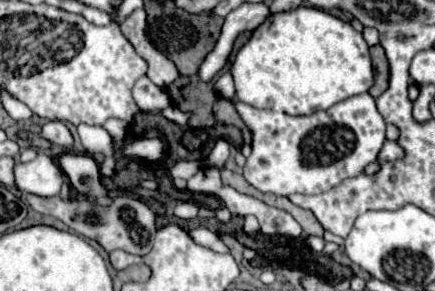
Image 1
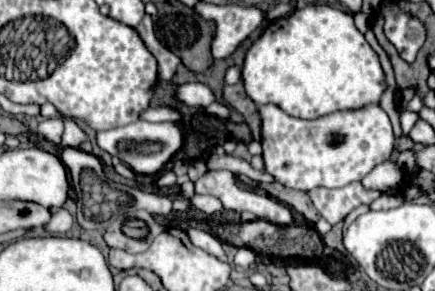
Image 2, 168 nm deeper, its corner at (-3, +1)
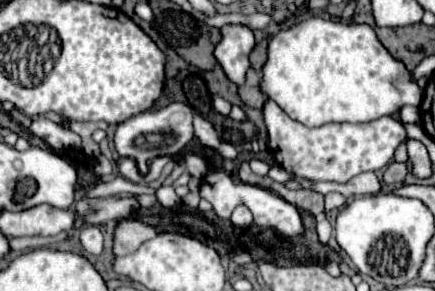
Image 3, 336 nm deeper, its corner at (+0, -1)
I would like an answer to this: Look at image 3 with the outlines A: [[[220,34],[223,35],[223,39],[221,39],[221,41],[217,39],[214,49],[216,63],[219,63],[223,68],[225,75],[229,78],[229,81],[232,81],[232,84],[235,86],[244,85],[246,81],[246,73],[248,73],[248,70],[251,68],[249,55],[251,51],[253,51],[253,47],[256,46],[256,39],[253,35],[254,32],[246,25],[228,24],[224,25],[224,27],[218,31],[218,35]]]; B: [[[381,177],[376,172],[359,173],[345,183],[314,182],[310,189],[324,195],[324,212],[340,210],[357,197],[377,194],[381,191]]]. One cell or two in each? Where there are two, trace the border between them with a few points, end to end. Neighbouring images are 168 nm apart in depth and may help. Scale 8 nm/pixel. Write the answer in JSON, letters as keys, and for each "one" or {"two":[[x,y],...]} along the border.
{"A":"one","B":{"two":[[324,195],[334,191],[340,192],[348,199]]}}

